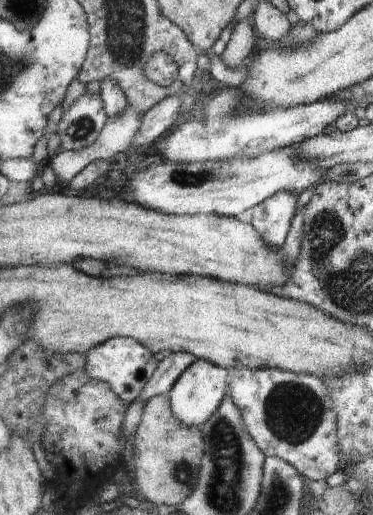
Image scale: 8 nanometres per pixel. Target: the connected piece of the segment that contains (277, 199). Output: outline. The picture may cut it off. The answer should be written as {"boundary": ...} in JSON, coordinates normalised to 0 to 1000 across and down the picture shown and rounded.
{"boundary":[[[748,371],[676,404],[673,435],[702,462],[737,482],[764,470],[796,408],[804,377]]]}

